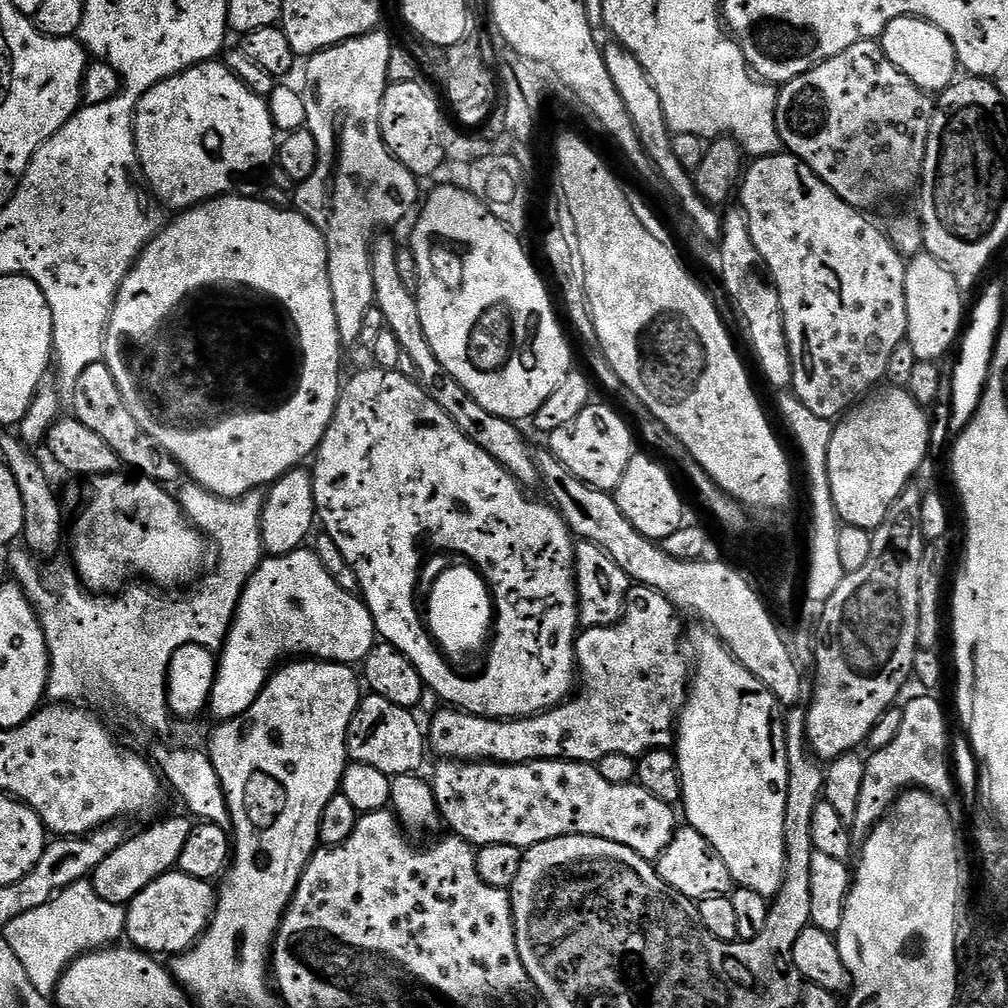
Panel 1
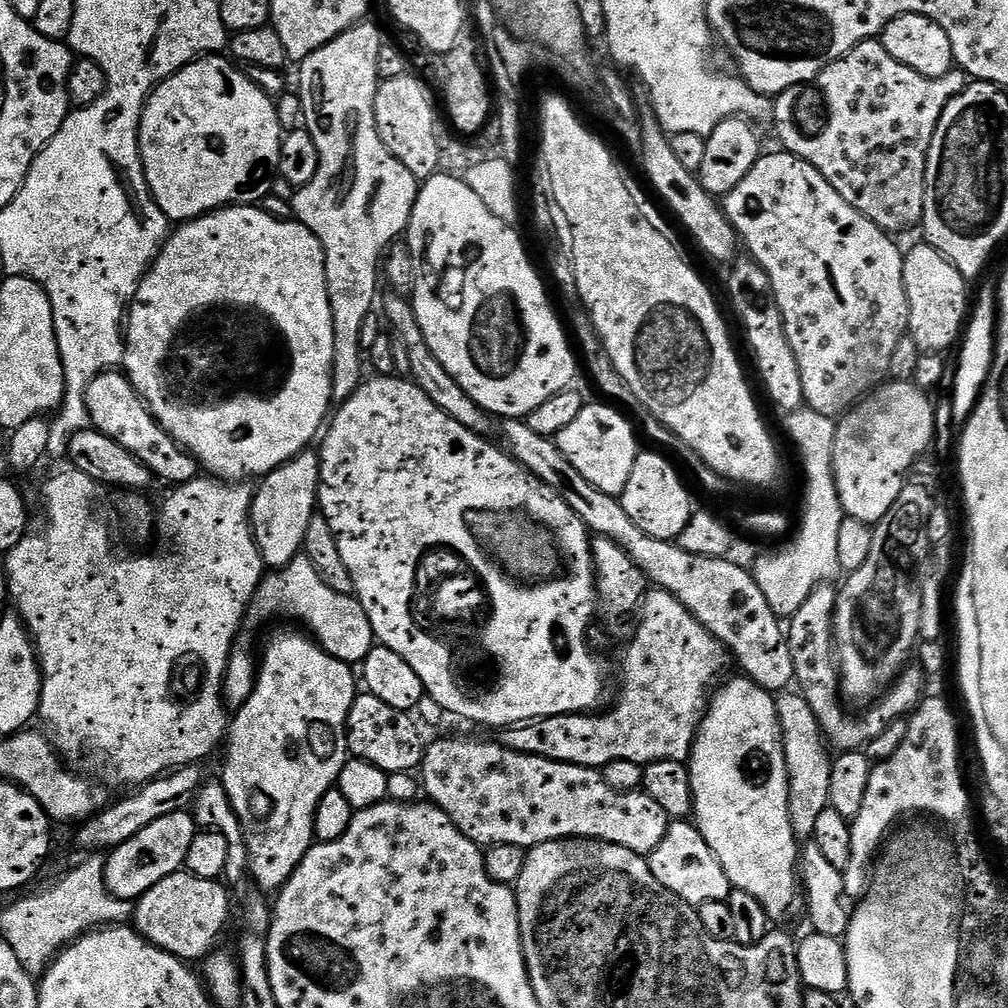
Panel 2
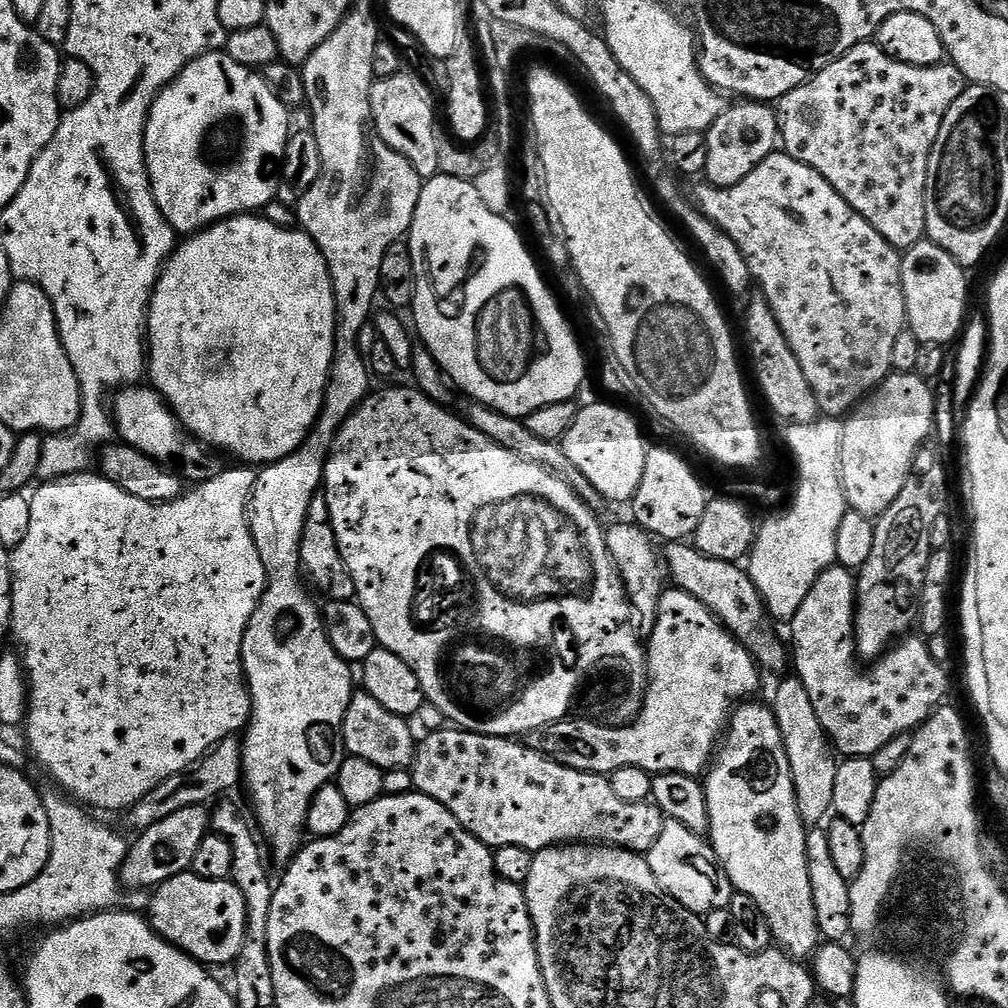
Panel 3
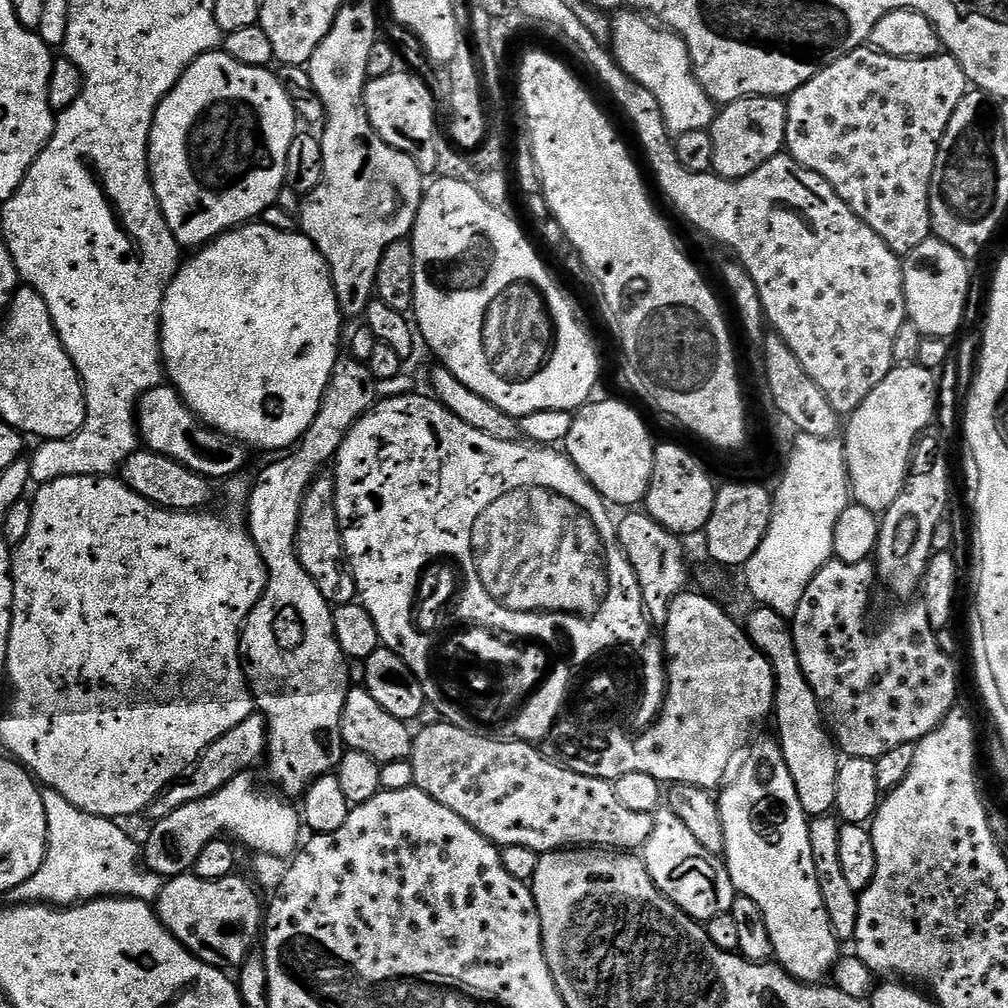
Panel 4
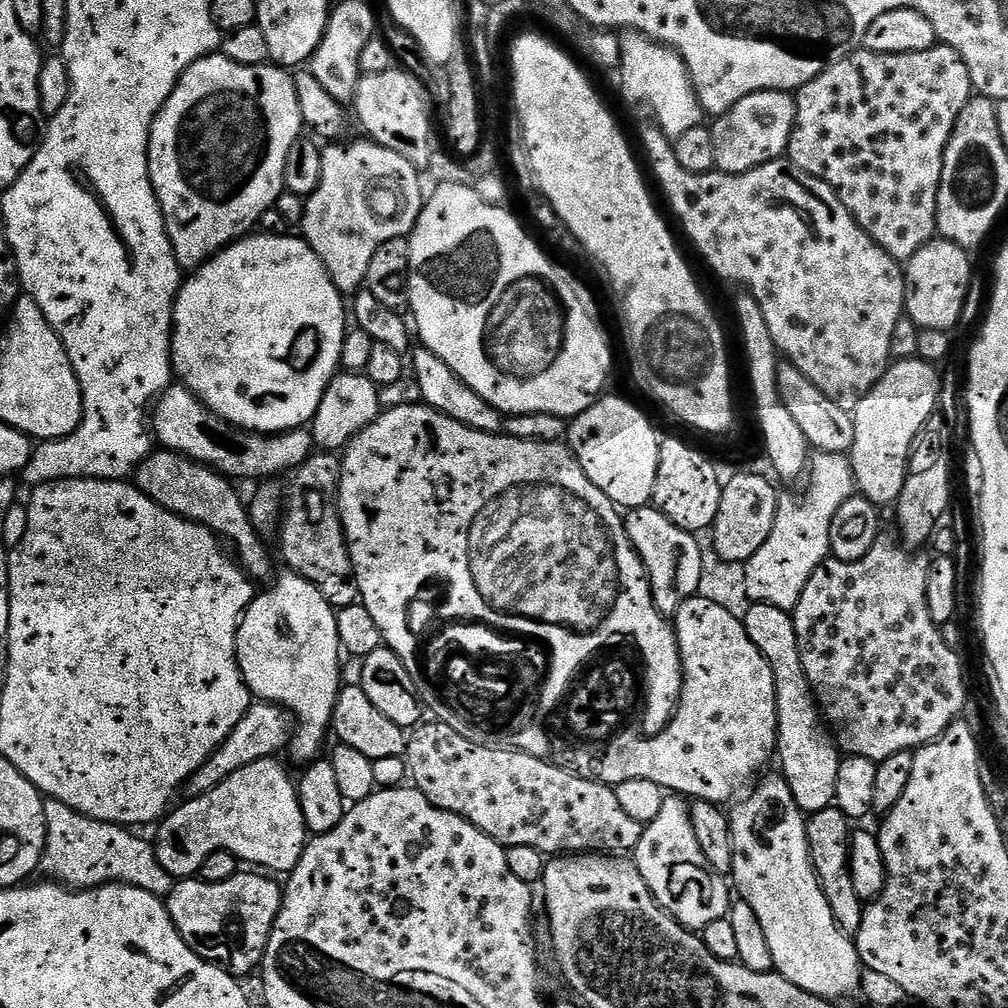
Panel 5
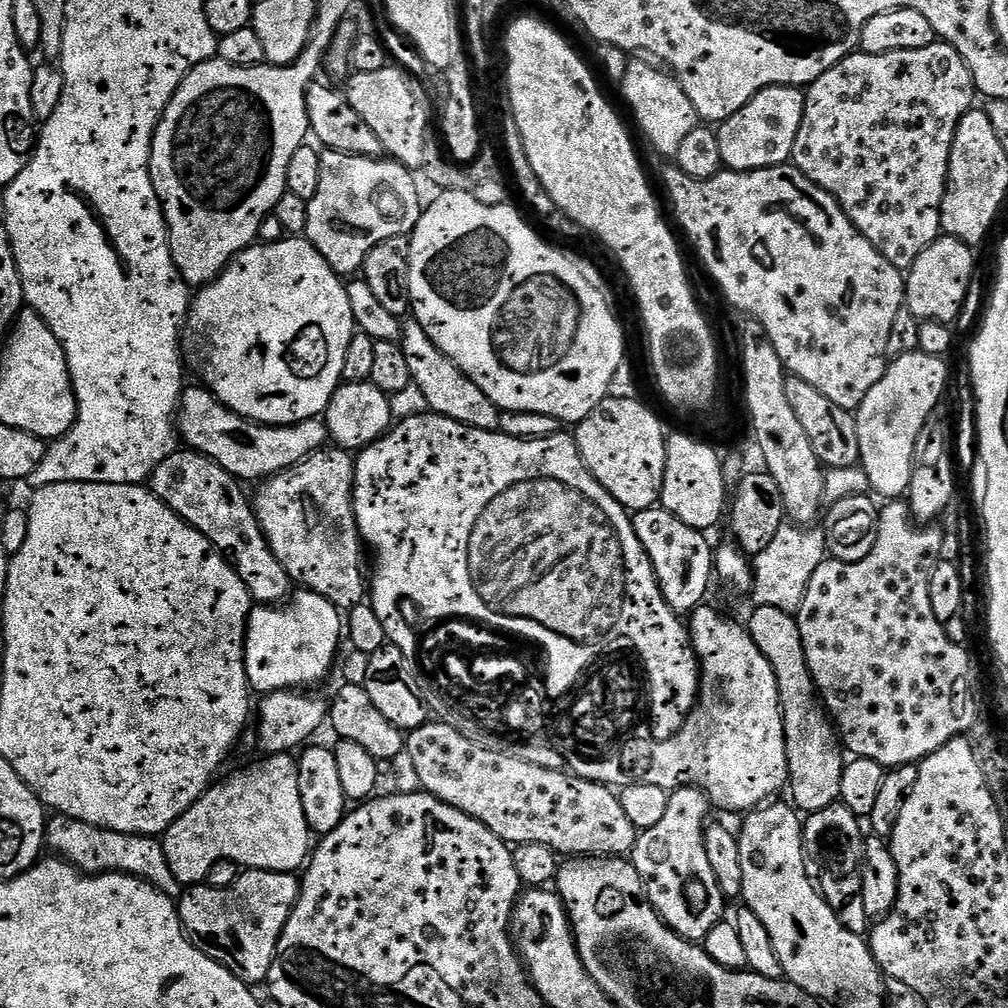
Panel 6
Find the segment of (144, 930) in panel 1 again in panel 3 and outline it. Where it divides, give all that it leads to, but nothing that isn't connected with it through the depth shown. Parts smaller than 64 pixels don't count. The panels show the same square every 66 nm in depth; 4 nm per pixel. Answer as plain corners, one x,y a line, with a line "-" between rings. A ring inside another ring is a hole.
191,870
162,882
151,893
146,919
152,929
168,943
193,956
199,964
231,965
246,938
248,911
242,890
229,878
211,880
195,876

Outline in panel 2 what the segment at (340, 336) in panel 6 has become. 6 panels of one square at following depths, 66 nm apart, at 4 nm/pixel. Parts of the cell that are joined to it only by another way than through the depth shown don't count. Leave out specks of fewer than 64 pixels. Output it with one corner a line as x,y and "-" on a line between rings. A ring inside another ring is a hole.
229,206
181,223
177,227
180,229
177,232
175,229
160,247
160,253
152,261
148,273
140,279
136,295
126,312
122,368
128,381
136,387
162,430
177,440
209,477
225,482
244,482
252,478
248,476
263,478
305,451
311,445
308,443
315,438
316,431
318,436
329,415
328,404
333,403
334,322
330,314
322,242
318,242
318,238
314,238
314,234
299,220
287,219
275,220
260,206
-
225,303
256,304
256,308
264,308
264,312
268,312
268,316
276,319
276,324
288,332
292,352
296,352
292,384
288,384
276,400
236,400
236,404
224,404
224,408
188,408
188,404
178,403
177,395
168,393
168,380
164,380
160,363
168,353
168,344
172,344
172,332
184,324
189,314
196,312
196,308
204,308
204,304

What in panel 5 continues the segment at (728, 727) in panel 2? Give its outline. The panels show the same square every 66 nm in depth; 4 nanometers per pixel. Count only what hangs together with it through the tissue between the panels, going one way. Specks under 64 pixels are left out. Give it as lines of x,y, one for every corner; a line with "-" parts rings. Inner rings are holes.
783,775
768,776
756,789
753,790
752,796
748,796
736,809
731,809
730,819
732,822
732,841
734,842
734,866
730,877
731,883
740,893
739,899
745,900
750,906
750,910
754,910
754,914
758,914
758,922
762,925
762,930
766,933
766,942
770,945
770,955
773,956
773,969
780,973
782,978
786,978
790,982
794,982
794,986
798,986
802,990
806,990
810,994
820,996
823,1000
835,1002
843,996
852,996
861,991
861,975
862,965
860,955
856,949
853,937
846,934
834,922
834,914
830,914
830,902
826,902
826,894
820,885
820,879
816,877
816,872
812,869
812,859
810,858
810,850
808,849
808,825
806,823
805,813
794,802
794,794
790,794
790,786
784,780

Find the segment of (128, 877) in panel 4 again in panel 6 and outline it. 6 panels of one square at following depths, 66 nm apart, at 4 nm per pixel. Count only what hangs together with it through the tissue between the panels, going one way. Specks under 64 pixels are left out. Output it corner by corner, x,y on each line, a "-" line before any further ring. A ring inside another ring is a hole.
56,814
47,821
46,844
49,849
56,851
53,853
73,864
81,873
122,872
125,876
137,876
140,880
148,881
167,896
176,898
181,895
182,885
178,878
174,878
170,862
166,862
164,845
155,836
131,836
90,826
90,822
78,822
78,818

